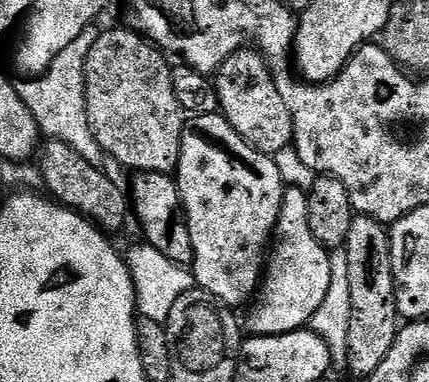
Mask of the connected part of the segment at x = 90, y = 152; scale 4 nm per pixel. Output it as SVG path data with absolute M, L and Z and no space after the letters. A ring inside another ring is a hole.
M93 27L84 29L78 39L76 50L60 53L54 59L50 71L43 72L41 76L23 79L18 84L18 93L20 98L24 98L24 106L32 110L32 118L36 118L43 137L68 142L68 146L72 146L72 150L76 150L76 154L80 154L84 162L101 168L104 153L100 144L96 142L91 127L88 126L88 110L83 95L86 86L86 59L98 35Z

